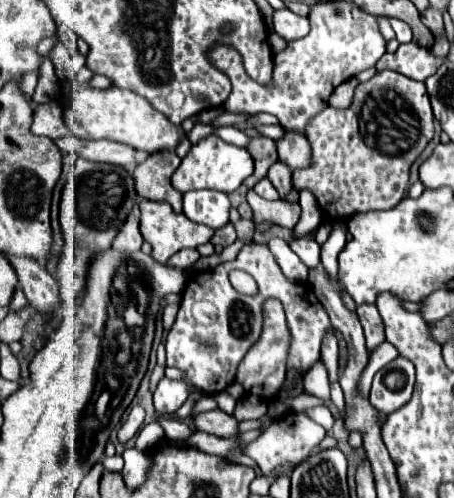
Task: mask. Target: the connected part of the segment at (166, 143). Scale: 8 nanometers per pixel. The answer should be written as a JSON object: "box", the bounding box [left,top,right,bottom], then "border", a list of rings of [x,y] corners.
{"box":[63,85,185,153],"border":[[[85,85],[79,91],[72,92],[69,103],[65,105],[63,119],[69,131],[81,139],[113,139],[147,153],[175,149],[175,145],[185,137],[183,127],[173,125],[163,113],[153,109],[147,99],[119,87],[95,89]]]}

